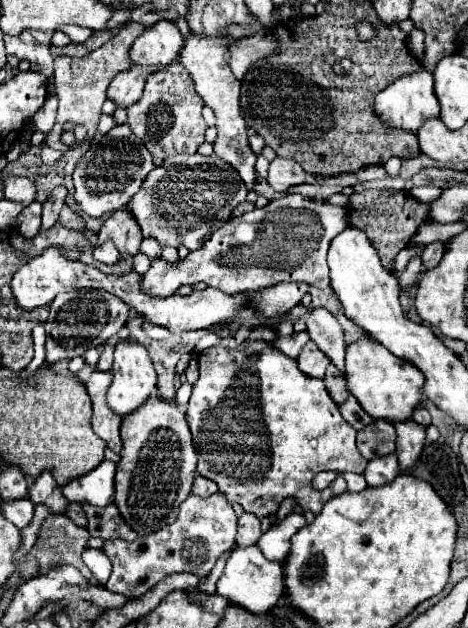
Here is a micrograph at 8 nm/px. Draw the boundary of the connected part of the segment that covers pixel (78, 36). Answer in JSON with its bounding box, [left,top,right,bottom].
[58,25,92,43]

